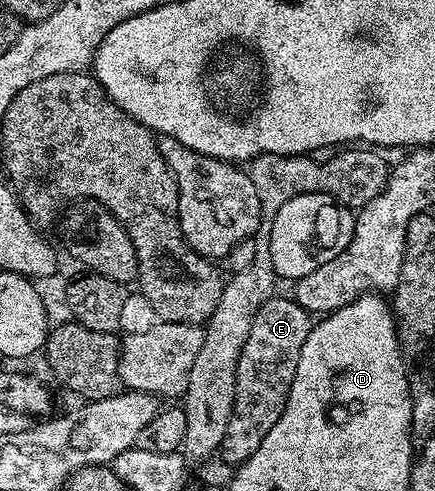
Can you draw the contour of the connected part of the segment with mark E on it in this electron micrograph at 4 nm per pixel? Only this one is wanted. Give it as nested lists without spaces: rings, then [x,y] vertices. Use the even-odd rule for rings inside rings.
[[[273,296],[262,304],[262,308],[258,308],[238,360],[236,408],[222,450],[222,455],[232,468],[250,460],[250,456],[258,452],[258,444],[266,440],[266,432],[278,424],[278,416],[282,416],[286,408],[290,384],[294,384],[302,344],[306,344],[306,336],[310,336],[314,325],[313,315],[303,310],[295,300],[280,297]]]

